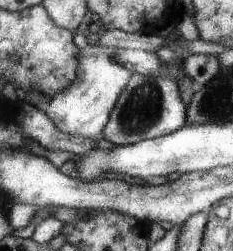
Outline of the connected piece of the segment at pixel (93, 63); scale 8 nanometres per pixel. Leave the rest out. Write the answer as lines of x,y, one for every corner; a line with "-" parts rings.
96,43
88,45
78,55
78,78
68,88
57,92
44,111
59,131
101,141
103,128
110,121
120,94
134,75
127,66
112,58
113,51
114,48

